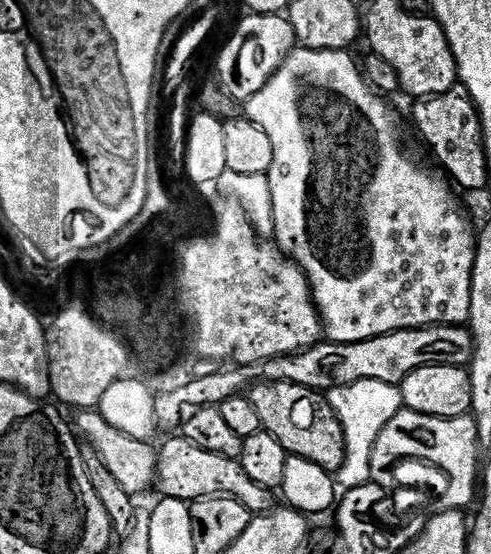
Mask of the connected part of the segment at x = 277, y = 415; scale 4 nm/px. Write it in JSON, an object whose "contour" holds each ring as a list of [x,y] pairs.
{"contour":[[[262,381],[252,386],[247,396],[259,415],[262,430],[279,439],[290,457],[319,463],[319,467],[334,475],[343,467],[343,459],[347,455],[343,423],[339,423],[335,411],[318,390],[290,381]]]}

